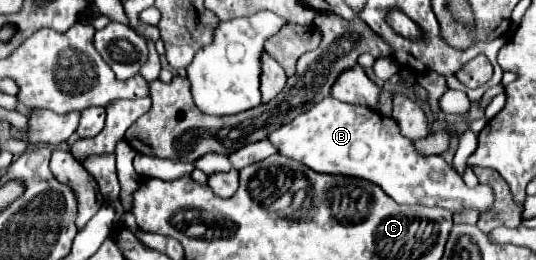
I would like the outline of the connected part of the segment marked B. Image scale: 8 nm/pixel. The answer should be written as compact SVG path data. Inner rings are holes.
M332 96L324 98L322 102L314 104L310 110L298 114L292 122L280 126L270 134L270 142L280 150L280 154L294 158L296 162L322 172L322 174L342 174L342 176L354 176L368 180L376 186L380 186L392 200L398 204L422 204L422 206L438 206L446 208L452 214L462 212L464 208L476 208L478 214L486 212L494 204L494 190L488 184L478 184L474 188L468 188L458 174L458 170L448 164L442 156L422 156L416 154L414 142L402 136L400 126L394 118L382 116L374 112L372 108L344 104Z

